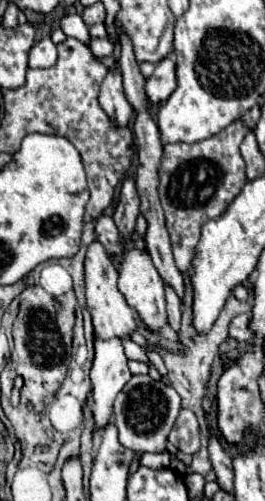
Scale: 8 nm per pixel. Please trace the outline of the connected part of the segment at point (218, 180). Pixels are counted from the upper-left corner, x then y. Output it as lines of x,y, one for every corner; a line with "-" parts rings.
237,119
217,135
199,143
163,145
163,157
159,165
159,199
165,211
167,231
171,235
173,257
181,271
191,271
191,259
201,235
201,225
209,219
217,219
247,183
245,163
239,153
239,145
247,133
249,127

